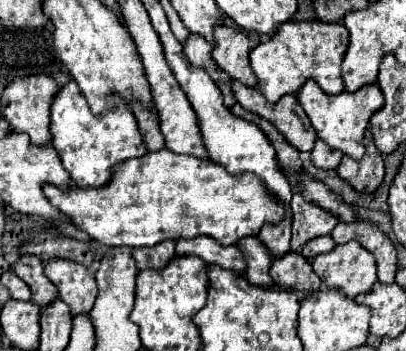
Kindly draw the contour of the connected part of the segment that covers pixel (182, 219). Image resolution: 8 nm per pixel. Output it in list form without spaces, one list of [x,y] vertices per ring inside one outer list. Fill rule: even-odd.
[[[160,149],[156,153],[148,153],[142,159],[128,159],[116,167],[112,181],[102,189],[82,189],[70,187],[70,191],[62,191],[54,185],[44,185],[44,193],[48,201],[58,207],[64,215],[72,219],[76,227],[86,231],[94,241],[118,247],[152,247],[166,239],[192,239],[198,235],[206,235],[216,239],[220,245],[236,245],[240,239],[258,235],[262,225],[278,225],[286,217],[284,203],[276,201],[276,197],[266,189],[264,181],[252,173],[232,175],[222,165],[200,159],[192,155],[178,155],[170,149]]]

